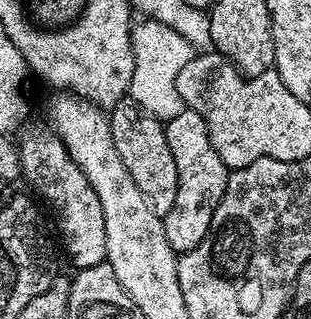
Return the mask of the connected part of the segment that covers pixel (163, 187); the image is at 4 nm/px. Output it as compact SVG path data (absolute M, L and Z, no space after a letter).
M131 101L117 103L109 112L109 116L112 141L116 141L116 153L120 153L120 161L124 161L128 177L136 181L136 189L144 193L152 213L166 215L168 209L172 209L173 203L176 202L178 174L176 157L172 157L172 149L168 149L164 123Z

